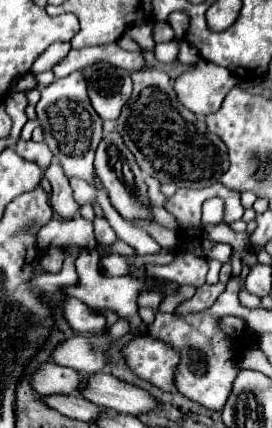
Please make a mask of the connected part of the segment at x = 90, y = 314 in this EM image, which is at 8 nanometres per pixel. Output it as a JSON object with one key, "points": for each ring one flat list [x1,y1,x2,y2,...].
{"points":[[66,297,62,301,62,317,68,321,68,325,78,333,102,333,106,321,100,317,94,309,90,309,86,303]]}

